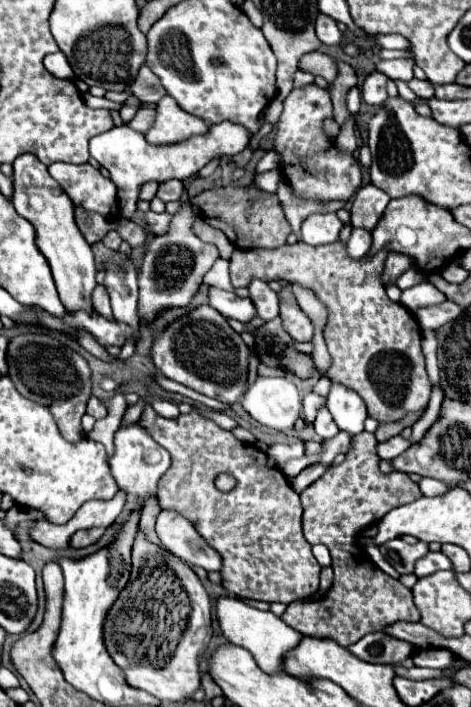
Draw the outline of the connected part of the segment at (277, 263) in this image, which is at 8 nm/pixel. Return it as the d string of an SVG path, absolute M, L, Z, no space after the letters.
M302 241L294 245L282 245L278 249L234 249L230 257L230 281L234 287L248 287L252 279L262 281L288 281L298 283L302 287L312 289L318 299L328 307L328 323L324 329L324 339L328 345L328 353L332 357L332 365L322 375L328 377L332 383L346 385L348 389L354 389L362 401L366 403L368 417L376 419L378 423L390 423L400 421L406 413L424 409L430 399L432 383L428 379L426 367L424 367L424 355L420 349L422 331L416 321L416 317L402 307L400 303L394 303L388 299L386 289L380 281L386 251L380 251L372 259L350 259L346 255L346 243L328 243L310 247Z

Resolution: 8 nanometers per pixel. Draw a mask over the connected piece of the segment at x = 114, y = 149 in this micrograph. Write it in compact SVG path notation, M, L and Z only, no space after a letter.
M230 121L210 125L206 135L196 135L186 141L174 145L150 145L140 131L134 131L128 125L112 127L90 139L90 155L110 173L110 179L118 187L118 207L122 217L132 217L136 211L136 201L140 187L148 181L166 183L170 179L190 179L198 175L198 171L208 165L212 159L234 157L236 153L248 147L248 131L242 125L234 125Z

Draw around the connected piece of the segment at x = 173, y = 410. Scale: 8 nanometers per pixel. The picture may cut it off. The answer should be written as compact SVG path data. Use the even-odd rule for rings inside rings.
M154 399L150 405L152 405L152 409L154 409L158 415L162 415L162 417L166 417L166 419L176 419L176 417L180 415L178 405L174 405L174 403L170 403L170 401Z

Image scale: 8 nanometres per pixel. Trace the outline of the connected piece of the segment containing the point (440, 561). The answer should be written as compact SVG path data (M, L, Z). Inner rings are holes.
M428 553L426 557L422 557L418 563L416 563L416 577L426 577L426 575L432 575L440 569L452 569L450 565L450 559L444 555L444 553Z

